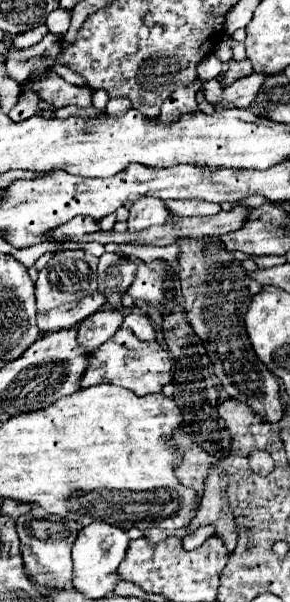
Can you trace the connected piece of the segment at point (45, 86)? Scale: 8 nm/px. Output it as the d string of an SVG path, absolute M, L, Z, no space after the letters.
M57 73L45 75L39 83L33 85L39 91L39 97L53 107L63 105L77 105L77 107L91 107L93 91L89 87L77 87L63 81Z

